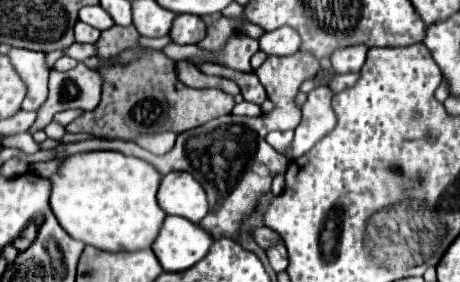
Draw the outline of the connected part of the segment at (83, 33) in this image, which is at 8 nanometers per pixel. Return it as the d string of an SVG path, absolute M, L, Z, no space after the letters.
M76 22L76 26L74 26L76 42L82 42L82 44L90 42L90 44L94 44L98 40L98 36L100 36L100 30L96 30L96 28L92 28L92 26L84 24L84 22Z

